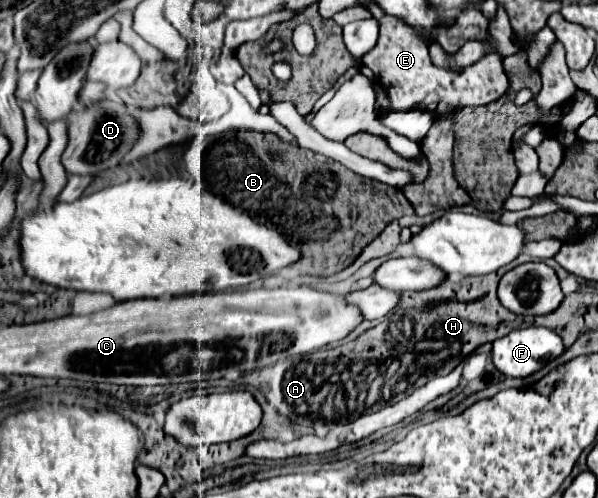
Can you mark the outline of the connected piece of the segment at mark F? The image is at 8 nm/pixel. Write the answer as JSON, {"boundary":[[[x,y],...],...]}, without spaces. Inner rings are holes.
{"boundary":[[[526,327],[496,339],[492,343],[492,361],[500,373],[506,373],[510,377],[526,377],[538,371],[546,361],[558,357],[562,351],[564,351],[564,343],[554,331],[546,327]]]}

